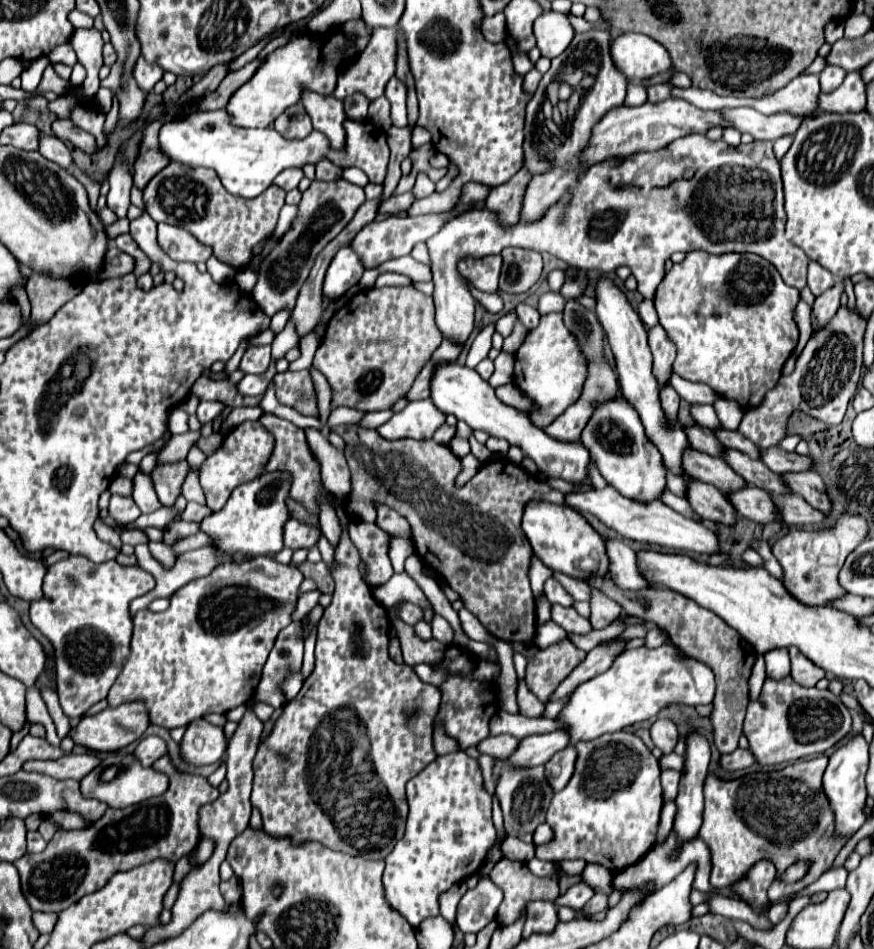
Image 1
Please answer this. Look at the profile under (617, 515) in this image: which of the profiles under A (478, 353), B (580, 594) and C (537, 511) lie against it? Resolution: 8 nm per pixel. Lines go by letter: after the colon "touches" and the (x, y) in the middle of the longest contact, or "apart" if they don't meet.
A: apart
B: apart
C: touches (572, 507)

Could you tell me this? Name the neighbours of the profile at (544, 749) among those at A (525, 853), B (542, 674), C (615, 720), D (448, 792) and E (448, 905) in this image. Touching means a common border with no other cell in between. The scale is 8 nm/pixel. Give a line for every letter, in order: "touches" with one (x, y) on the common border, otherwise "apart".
A: apart
B: apart
C: touches (565, 735)
D: apart
E: apart

